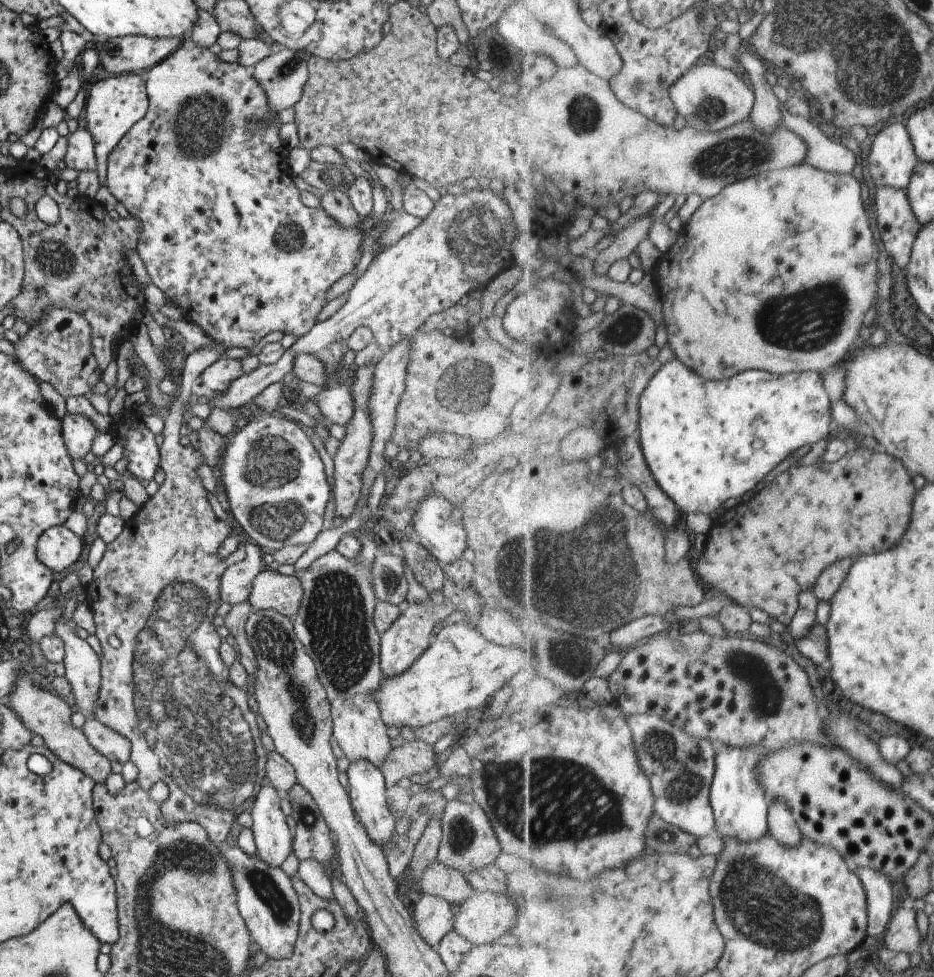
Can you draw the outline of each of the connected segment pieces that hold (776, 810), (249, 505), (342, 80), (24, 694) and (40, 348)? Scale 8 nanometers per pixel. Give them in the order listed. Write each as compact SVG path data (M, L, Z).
M773 801L768 812L769 834L773 835L784 847L798 849L804 840L802 832L794 819L792 810L781 801Z
M260 413L259 420L255 420L255 422L249 422L245 426L241 426L240 424L236 426L234 431L229 434L228 437L225 438L225 444L222 454L220 455L220 466L217 468L217 478L218 481L223 482L225 486L225 492L230 504L230 512L233 515L234 520L237 520L239 526L241 526L241 530L244 532L244 538L248 537L253 540L259 549L267 552L274 552L283 548L284 546L291 545L301 545L301 546L309 546L313 542L313 539L319 531L321 531L321 523L324 519L324 510L329 497L332 495L332 488L329 486L327 481L325 481L325 472L323 471L323 463L321 463L321 459L317 455L317 451L313 447L313 444L309 441L308 436L306 436L301 428L289 420L288 418L280 418L274 417L273 415Z
M395 1L387 5L388 20L390 22L390 31L368 51L361 51L353 58L343 61L319 62L315 64L315 72L309 72L309 78L306 78L302 88L301 98L292 106L294 110L294 119L292 120L298 136L298 146L302 149L311 149L318 145L334 145L337 143L351 142L359 146L365 154L377 165L391 167L391 170L403 172L413 181L425 181L437 190L446 188L447 184L455 183L457 176L453 174L453 160L457 152L457 136L467 122L475 122L479 116L485 116L493 104L499 100L504 92L492 91L488 83L475 77L469 68L459 67L450 64L447 59L443 60L436 53L436 27L431 24L426 14L422 14L415 7L411 7L407 1Z
M20 672L18 679L14 684L14 689L9 696L11 710L20 718L27 730L37 736L41 736L44 745L59 759L61 762L68 764L80 770L87 775L96 785L104 784L107 776L111 774L109 767L110 760L107 760L102 754L99 754L85 738L81 729L71 725L71 708L61 697L41 690L36 687L37 684L30 684L25 675Z
M65 309L45 311L39 320L29 324L27 334L12 345L19 366L37 381L49 382L64 399L86 396L101 381L102 372L91 352L90 328L81 315Z

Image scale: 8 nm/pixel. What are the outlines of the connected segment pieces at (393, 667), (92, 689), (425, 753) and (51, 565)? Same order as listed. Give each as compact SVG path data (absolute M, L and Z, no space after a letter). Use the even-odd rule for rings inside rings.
M446 602L436 605L429 603L404 604L400 615L390 624L387 630L379 635L380 638L380 671L383 678L395 677L402 673L412 662L429 646L431 630L437 622L441 622L448 614L453 611L453 605Z
M61 618L56 622L53 633L64 644L64 657L57 671L67 679L73 693L74 704L77 706L79 712L83 713L86 717L94 718L94 706L100 687L100 658L89 644L87 644L87 641L73 634L74 628L75 625L72 622L65 623Z
M404 741L401 746L392 748L379 767L388 788L412 774L425 772L434 765L435 754L432 745L423 741Z
M65 525L44 530L35 543L37 560L51 572L61 572L79 558L83 540Z

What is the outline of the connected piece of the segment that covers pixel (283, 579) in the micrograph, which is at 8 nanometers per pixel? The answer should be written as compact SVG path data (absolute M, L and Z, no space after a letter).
M264 567L252 580L251 590L247 602L252 606L252 611L259 609L273 609L283 616L292 618L298 611L302 597L302 586L297 577L293 575L279 575Z

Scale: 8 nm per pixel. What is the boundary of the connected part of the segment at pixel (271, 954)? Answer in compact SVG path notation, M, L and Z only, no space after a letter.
M222 843L219 846L220 856L227 861L236 892L236 905L247 927L247 932L253 942L253 946L265 954L267 959L286 959L291 956L294 949L294 942L298 933L298 922L300 919L300 908L297 894L293 890L290 878L280 868L267 866L257 856L248 857L239 847L229 846Z

